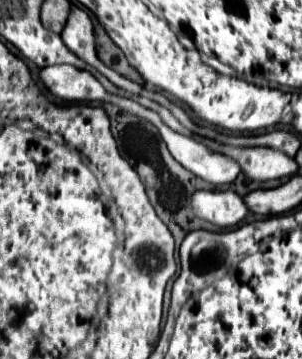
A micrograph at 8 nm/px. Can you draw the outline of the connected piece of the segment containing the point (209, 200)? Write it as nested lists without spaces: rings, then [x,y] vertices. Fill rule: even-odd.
[[[195,191],[191,205],[195,217],[221,229],[237,225],[247,215],[243,199],[233,191]]]

